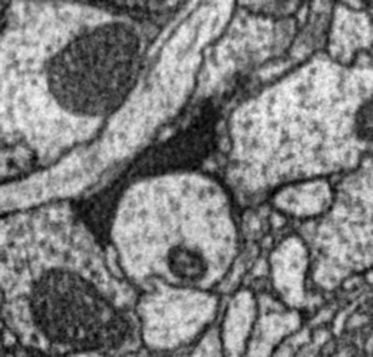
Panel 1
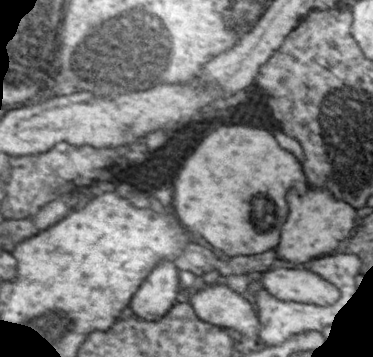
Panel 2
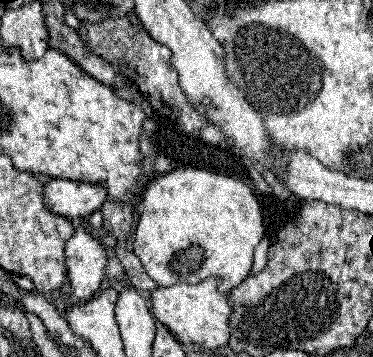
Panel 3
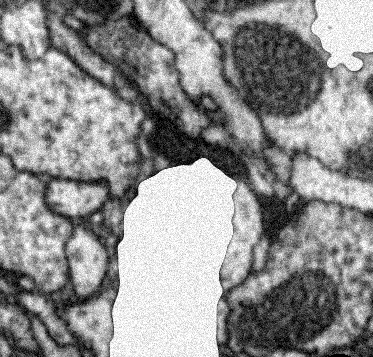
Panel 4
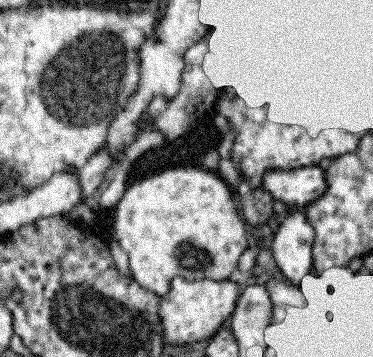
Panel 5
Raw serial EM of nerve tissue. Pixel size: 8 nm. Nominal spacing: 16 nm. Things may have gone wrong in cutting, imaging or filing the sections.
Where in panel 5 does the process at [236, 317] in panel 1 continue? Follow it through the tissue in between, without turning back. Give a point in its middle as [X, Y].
[251, 318]

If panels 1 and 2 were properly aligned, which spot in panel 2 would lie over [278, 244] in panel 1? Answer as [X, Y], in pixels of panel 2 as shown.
[208, 290]

